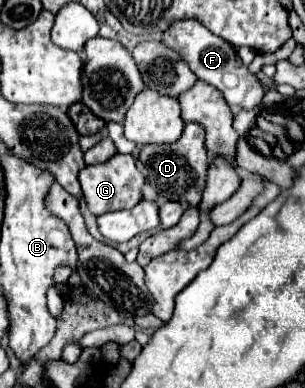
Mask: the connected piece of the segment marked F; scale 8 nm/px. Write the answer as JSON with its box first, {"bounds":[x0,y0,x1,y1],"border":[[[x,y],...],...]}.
{"bounds":[161,19,265,111],"border":[[[185,19],[185,21],[171,23],[171,27],[163,33],[161,41],[169,49],[179,53],[181,59],[189,65],[189,69],[201,81],[207,81],[213,87],[217,87],[223,93],[223,97],[227,99],[229,107],[233,107],[235,111],[255,107],[261,101],[261,95],[265,93],[265,89],[263,89],[261,81],[253,73],[249,73],[247,67],[241,63],[235,47],[229,45],[227,41],[223,41],[221,37],[213,35],[211,31],[207,31],[207,27],[201,27],[201,23],[197,23],[195,19]]]}

